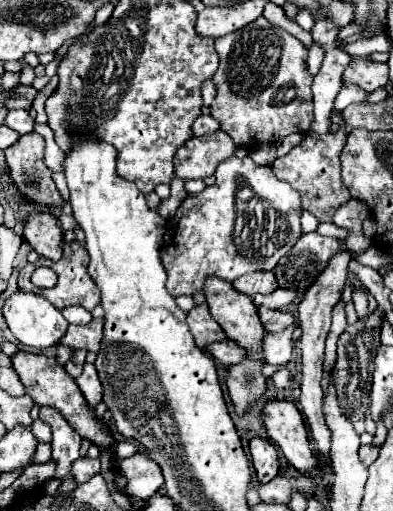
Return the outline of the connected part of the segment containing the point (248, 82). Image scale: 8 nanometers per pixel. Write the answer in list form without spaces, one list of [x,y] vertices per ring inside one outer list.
[[[264,16],[242,30],[216,40],[220,66],[214,74],[216,98],[210,114],[220,122],[236,146],[252,150],[298,132],[306,134],[314,122],[312,74],[306,66],[306,46],[292,34],[272,26]]]

